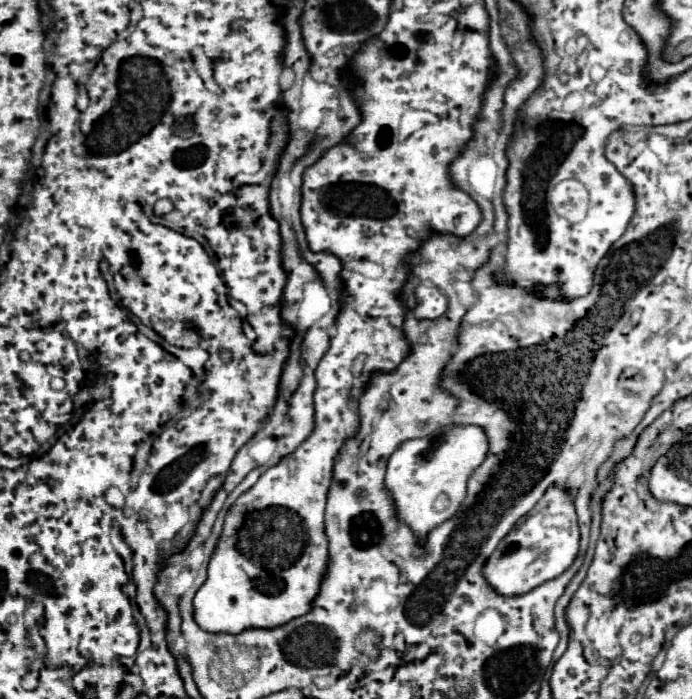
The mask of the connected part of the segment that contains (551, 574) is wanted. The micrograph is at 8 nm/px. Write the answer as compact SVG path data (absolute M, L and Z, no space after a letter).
M552 485L544 497L536 503L536 507L518 521L504 541L496 547L494 555L484 565L484 575L488 583L504 595L520 595L526 593L544 581L550 581L562 575L576 559L580 543L580 527L578 515L574 507L574 499L568 489Z

